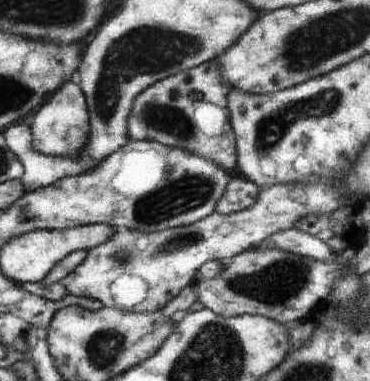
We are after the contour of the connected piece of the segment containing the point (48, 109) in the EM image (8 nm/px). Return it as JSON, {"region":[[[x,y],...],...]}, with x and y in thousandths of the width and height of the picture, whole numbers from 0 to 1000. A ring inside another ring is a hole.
{"region":[[[181,213],[78,304],[78,325],[86,344],[86,386],[97,396],[159,412],[216,407],[232,391],[243,344],[238,286],[222,234],[205,218]]]}

